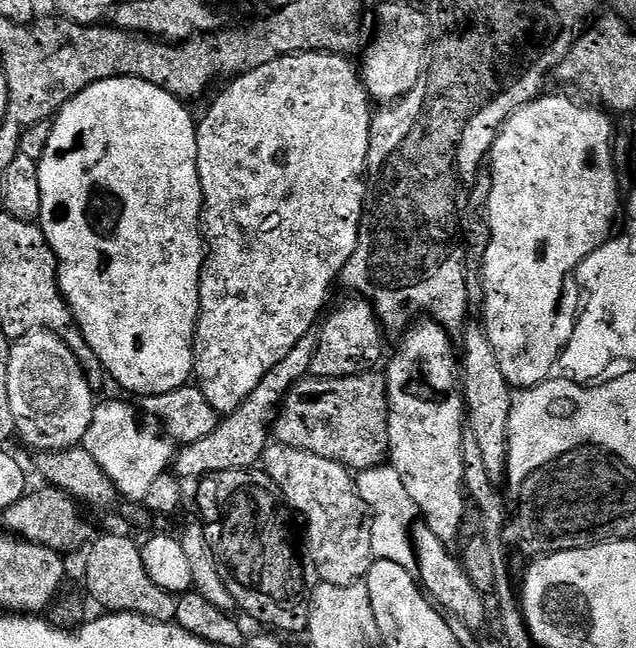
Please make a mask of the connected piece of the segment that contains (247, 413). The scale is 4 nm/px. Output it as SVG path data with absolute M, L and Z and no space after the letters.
M309 334L300 339L298 346L254 386L250 398L242 402L242 406L234 413L225 415L222 423L217 427L214 434L206 434L193 444L183 445L174 456L174 472L181 481L193 482L199 481L206 476L212 476L215 472L237 472L239 468L255 469L256 464L261 463L262 457L267 453L270 447L270 437L274 432L274 425L280 406L288 397L288 391L295 386L299 380L304 379L312 371L314 354L320 341L319 335Z

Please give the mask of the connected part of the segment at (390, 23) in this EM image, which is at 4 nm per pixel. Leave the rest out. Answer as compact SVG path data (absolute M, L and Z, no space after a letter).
M384 4L380 8L380 25L375 25L374 39L363 49L364 68L362 64L362 79L368 95L373 101L387 106L403 99L404 96L419 88L425 71L430 63L430 53L434 48L434 33L432 23L428 21L427 11L415 8L412 4Z

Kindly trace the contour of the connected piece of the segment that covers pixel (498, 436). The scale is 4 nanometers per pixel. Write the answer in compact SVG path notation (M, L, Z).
M469 325L464 334L462 374L468 426L470 434L476 437L478 446L481 447L486 474L489 475L492 483L498 484L507 477L509 420L514 392L502 373L498 356L494 353L493 344L489 342L487 331L481 325L472 327Z

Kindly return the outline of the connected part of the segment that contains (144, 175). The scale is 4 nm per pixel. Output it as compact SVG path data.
M112 76L94 82L60 109L52 125L50 142L46 144L46 154L38 162L38 182L42 186L42 210L38 223L56 255L60 291L70 306L75 327L79 328L94 354L98 354L109 377L115 383L117 380L126 391L137 392L140 398L183 388L194 376L196 323L200 317L200 275L204 273L206 241L202 231L204 195L198 174L198 124L195 119L192 121L188 108L185 101L142 78Z

